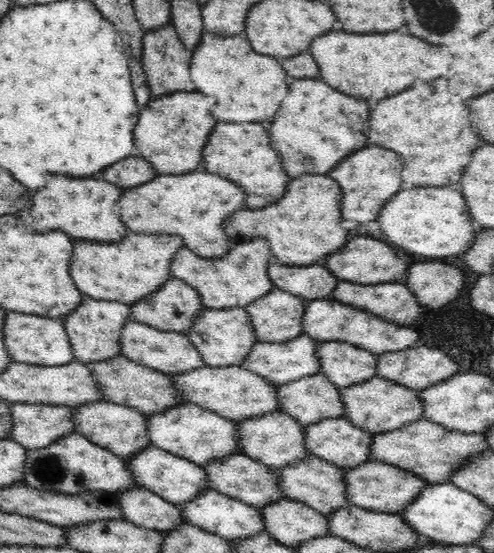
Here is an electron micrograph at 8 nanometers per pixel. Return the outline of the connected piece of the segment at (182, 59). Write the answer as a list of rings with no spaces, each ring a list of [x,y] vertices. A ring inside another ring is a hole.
[[[165,23],[156,29],[144,30],[142,35],[143,69],[152,98],[170,95],[177,91],[197,91],[193,84],[190,68],[193,60],[192,52],[181,42],[172,23]]]

